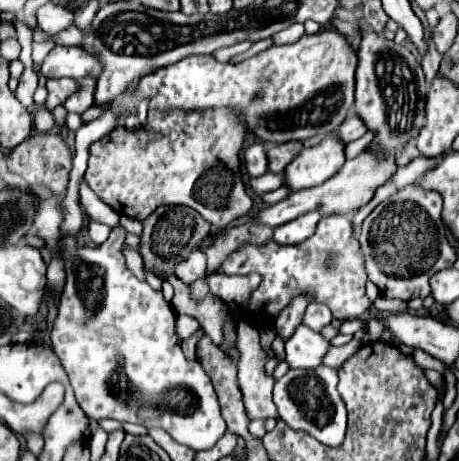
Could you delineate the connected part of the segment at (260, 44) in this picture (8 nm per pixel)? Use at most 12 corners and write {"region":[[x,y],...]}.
{"region":[[271,38],[254,43],[248,51],[232,57],[235,64],[264,51],[274,45]]}

